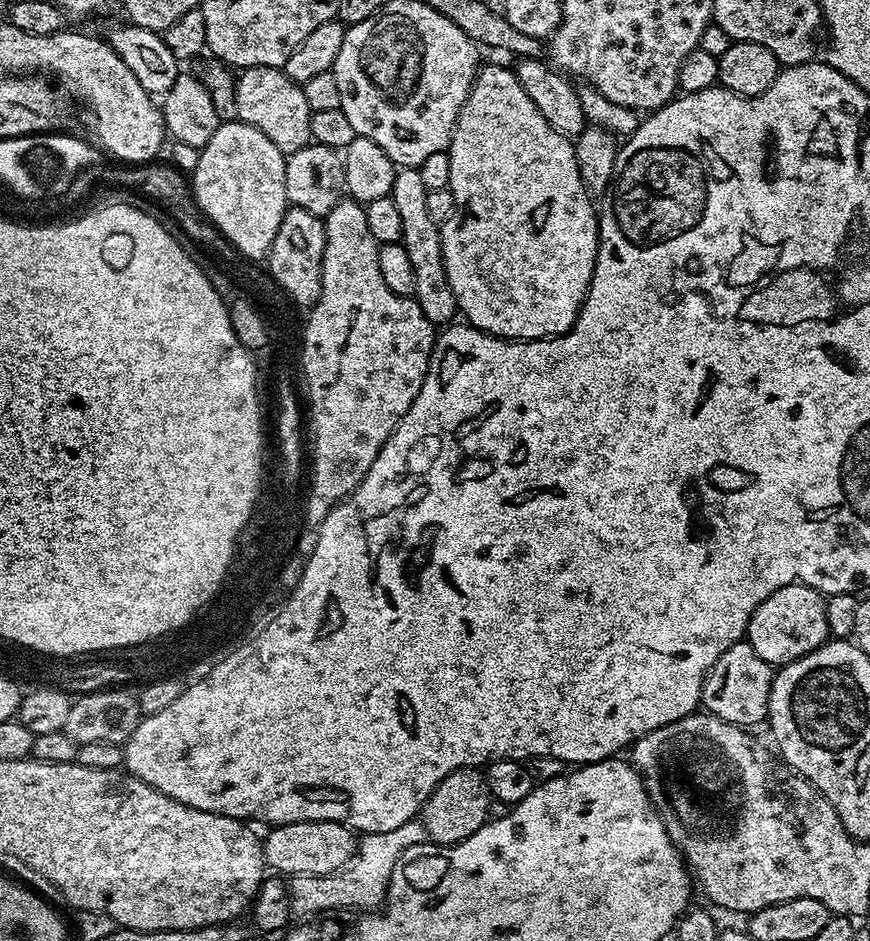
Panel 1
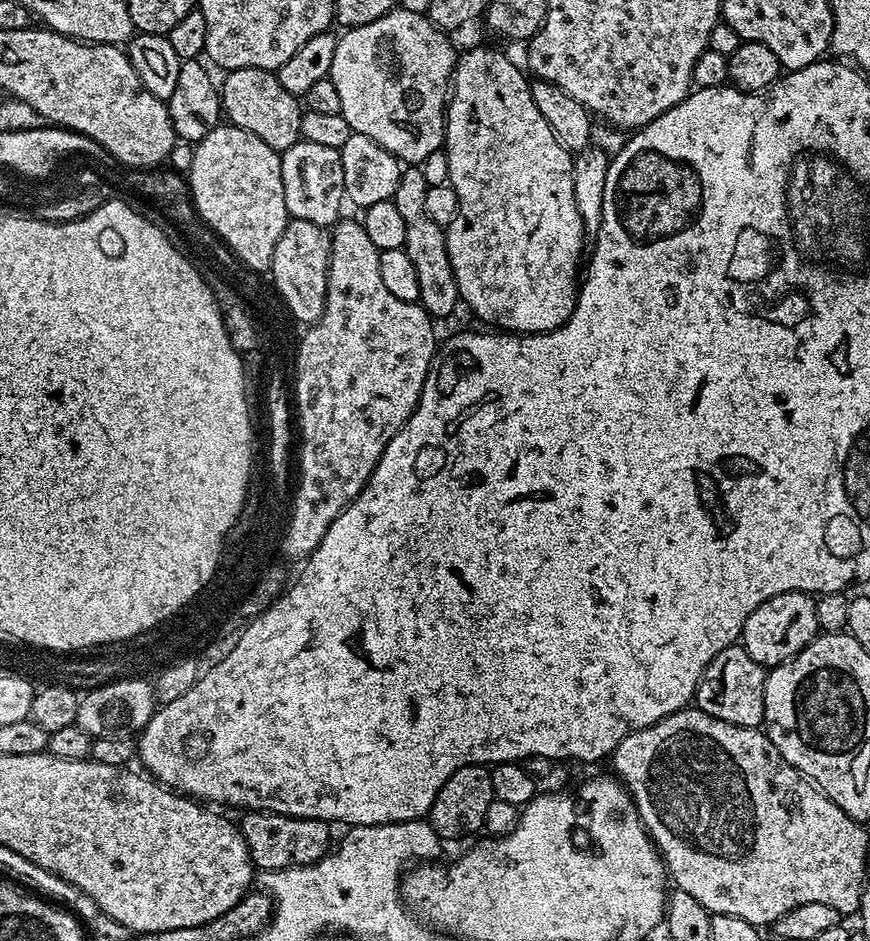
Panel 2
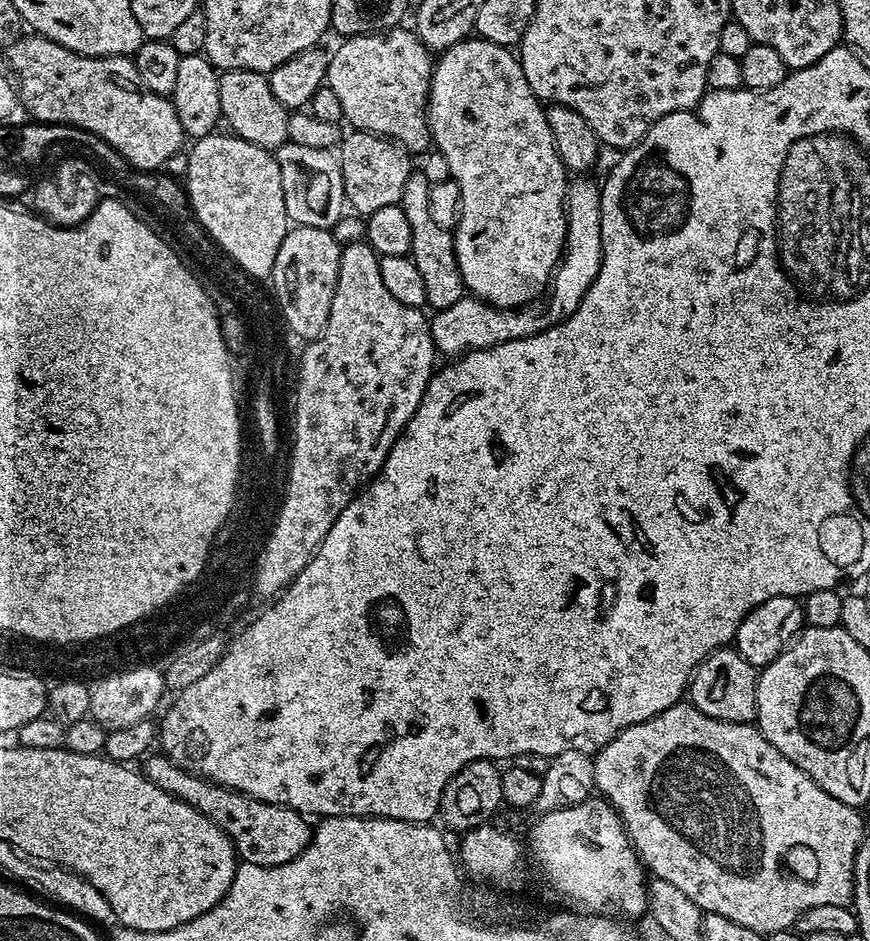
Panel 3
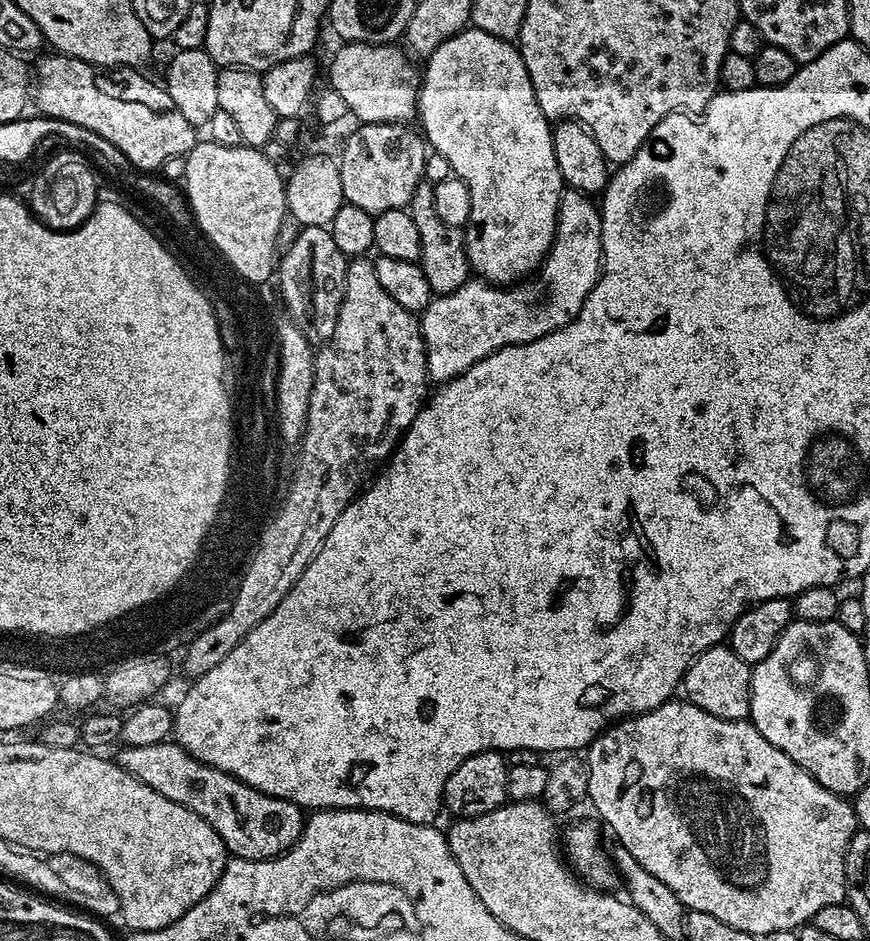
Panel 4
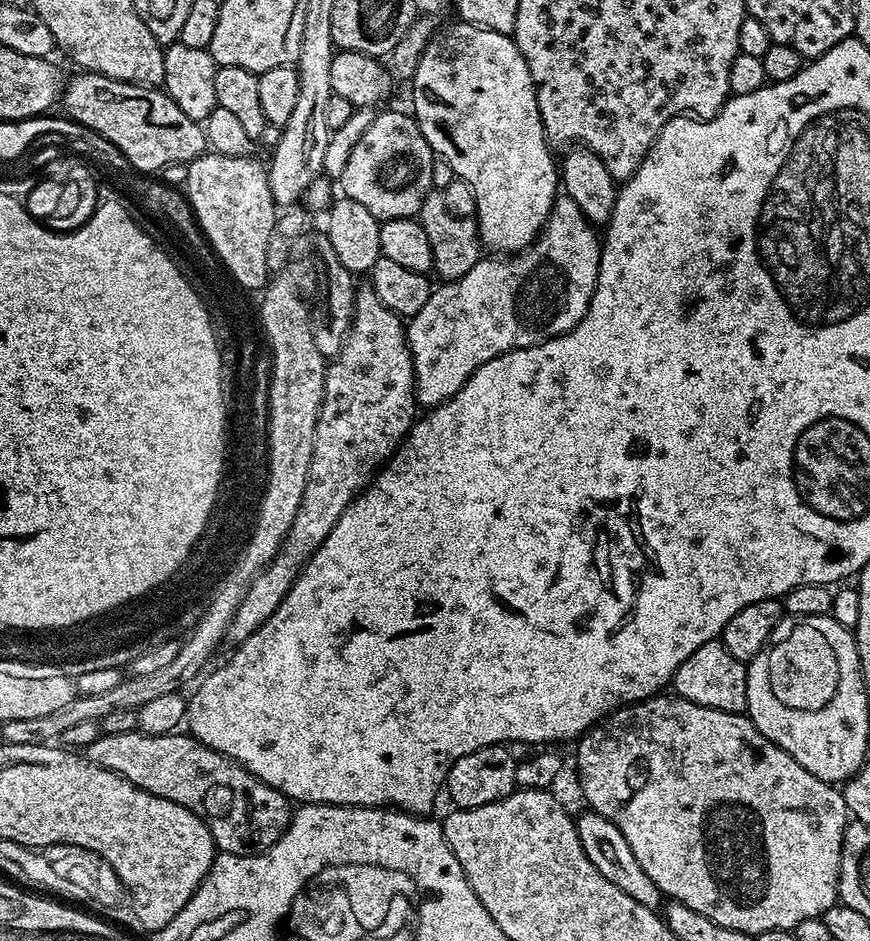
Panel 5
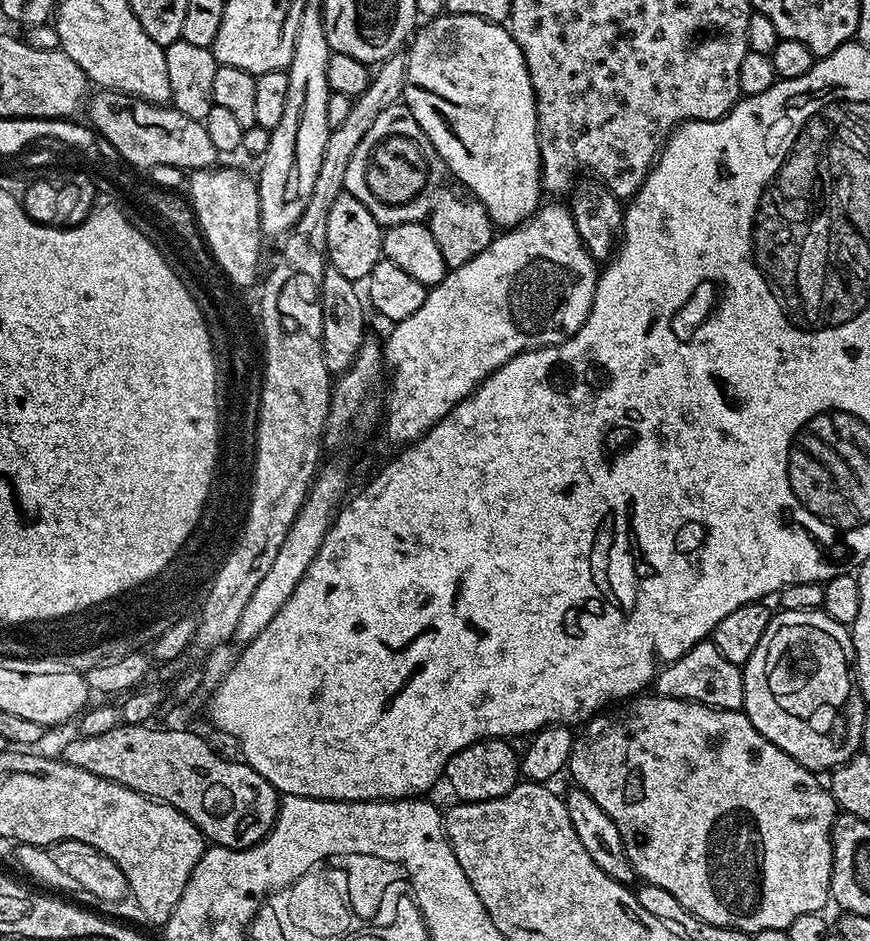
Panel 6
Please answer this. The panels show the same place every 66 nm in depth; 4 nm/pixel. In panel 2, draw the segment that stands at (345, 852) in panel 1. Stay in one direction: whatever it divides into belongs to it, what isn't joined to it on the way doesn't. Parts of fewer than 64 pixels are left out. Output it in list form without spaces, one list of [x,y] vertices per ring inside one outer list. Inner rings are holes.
[[[245,811],[238,820],[240,833],[248,847],[248,853],[253,865],[257,869],[273,872],[283,868],[297,868],[310,866],[328,855],[334,844],[329,821],[314,818],[298,818],[297,816],[283,816],[273,812]]]

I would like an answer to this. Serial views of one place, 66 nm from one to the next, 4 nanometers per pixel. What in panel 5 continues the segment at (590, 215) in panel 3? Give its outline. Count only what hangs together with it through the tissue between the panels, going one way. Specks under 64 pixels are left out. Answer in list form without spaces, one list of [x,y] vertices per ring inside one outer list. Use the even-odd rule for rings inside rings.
[[[560,194],[552,203],[548,220],[529,248],[501,255],[496,260],[482,258],[462,278],[441,283],[426,306],[410,317],[406,324],[408,349],[414,362],[416,398],[425,409],[445,404],[490,358],[498,358],[515,348],[529,348],[555,336],[561,336],[583,318],[596,289],[600,269],[601,237],[597,229],[578,210],[574,198]]]

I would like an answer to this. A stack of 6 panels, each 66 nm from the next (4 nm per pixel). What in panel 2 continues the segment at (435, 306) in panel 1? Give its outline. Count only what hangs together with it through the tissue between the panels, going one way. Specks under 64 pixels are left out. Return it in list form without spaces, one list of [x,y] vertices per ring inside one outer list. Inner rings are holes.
[[[408,166],[401,171],[398,190],[391,200],[398,206],[402,219],[406,222],[406,242],[403,250],[410,254],[410,263],[418,274],[418,303],[428,311],[429,316],[439,318],[448,316],[461,303],[458,282],[448,257],[448,238],[445,229],[428,213],[428,180],[424,177],[425,169],[420,166]]]

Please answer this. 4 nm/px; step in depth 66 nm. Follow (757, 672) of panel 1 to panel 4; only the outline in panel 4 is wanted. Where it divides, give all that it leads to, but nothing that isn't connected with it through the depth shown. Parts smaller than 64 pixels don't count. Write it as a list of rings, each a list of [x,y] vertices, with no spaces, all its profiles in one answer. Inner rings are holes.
[[[727,643],[706,649],[686,670],[682,681],[683,695],[691,704],[727,720],[748,720],[752,697],[752,670]]]

